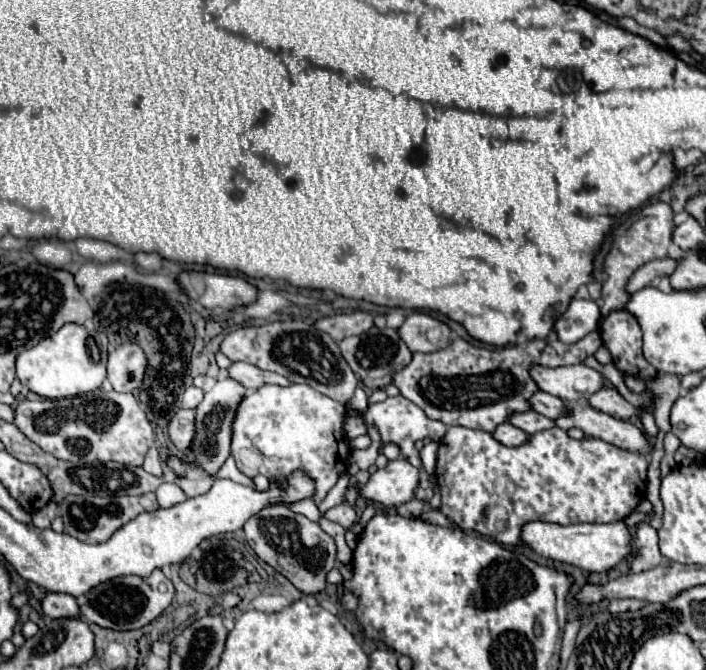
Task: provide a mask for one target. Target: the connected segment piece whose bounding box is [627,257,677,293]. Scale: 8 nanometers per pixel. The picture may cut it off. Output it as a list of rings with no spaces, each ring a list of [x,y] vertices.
[[[661,259],[661,261],[649,261],[643,267],[635,271],[635,275],[627,283],[627,291],[635,293],[645,287],[657,287],[663,277],[669,277],[677,267],[677,259]]]

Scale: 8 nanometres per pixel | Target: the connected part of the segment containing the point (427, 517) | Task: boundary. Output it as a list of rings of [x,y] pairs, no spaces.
[[[427,509],[421,515],[421,519],[427,521],[427,523],[433,523],[433,525],[441,525],[441,527],[451,527],[453,525],[453,521],[447,515],[443,515],[441,511],[437,511],[437,509]]]

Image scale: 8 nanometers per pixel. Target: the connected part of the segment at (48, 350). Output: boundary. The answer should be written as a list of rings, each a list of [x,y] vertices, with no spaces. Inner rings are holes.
[[[63,325],[57,333],[45,337],[35,347],[17,357],[17,377],[33,393],[47,399],[75,397],[101,387],[105,379],[105,361],[93,361],[87,347],[89,333],[83,325]]]

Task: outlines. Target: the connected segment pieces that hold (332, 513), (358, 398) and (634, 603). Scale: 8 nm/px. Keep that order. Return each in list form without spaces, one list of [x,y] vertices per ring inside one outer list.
[[[337,505],[337,507],[329,509],[329,511],[325,513],[325,517],[327,517],[329,521],[339,523],[339,525],[345,527],[345,529],[349,529],[349,527],[355,523],[355,519],[357,519],[355,509],[353,509],[351,505]]]
[[[357,387],[353,399],[351,399],[349,405],[347,405],[347,411],[349,411],[349,415],[359,415],[359,413],[365,411],[367,405],[369,405],[369,403],[367,403],[367,393],[363,391],[363,387]]]
[[[613,599],[609,601],[609,613],[625,613],[625,611],[637,611],[645,605],[645,601],[639,599]]]

